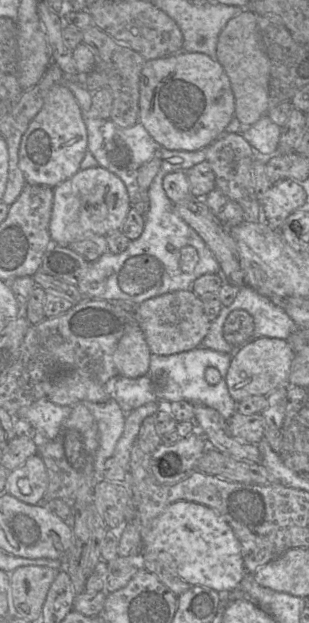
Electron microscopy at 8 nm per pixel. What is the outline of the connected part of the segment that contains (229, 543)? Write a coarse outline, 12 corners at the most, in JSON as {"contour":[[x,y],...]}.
{"contour":[[183,500],[145,541],[191,586],[219,593],[246,573],[215,510]]}

